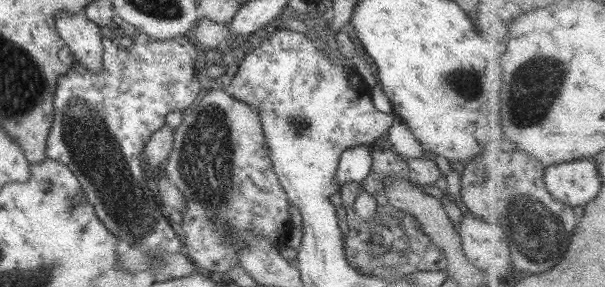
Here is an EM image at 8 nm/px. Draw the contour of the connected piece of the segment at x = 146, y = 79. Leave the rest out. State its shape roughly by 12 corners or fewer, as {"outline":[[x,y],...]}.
{"outline":[[103,36],[55,80],[44,155],[153,261],[181,243],[141,176],[199,93],[187,36]]}

